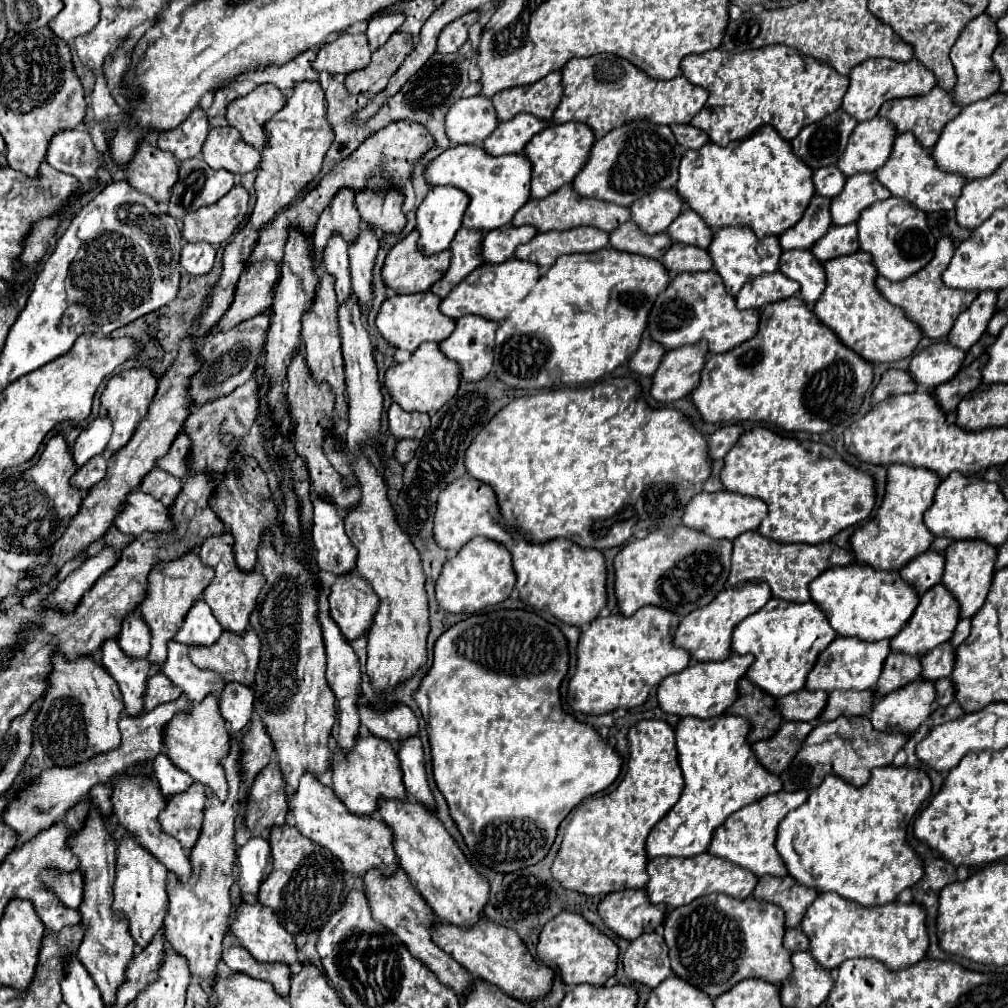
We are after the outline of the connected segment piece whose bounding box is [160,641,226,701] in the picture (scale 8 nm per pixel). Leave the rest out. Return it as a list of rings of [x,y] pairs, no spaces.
[[[176,641],[168,643],[168,659],[160,671],[166,673],[192,701],[202,701],[208,693],[220,695],[226,685],[218,673],[198,669],[188,657],[188,647]]]

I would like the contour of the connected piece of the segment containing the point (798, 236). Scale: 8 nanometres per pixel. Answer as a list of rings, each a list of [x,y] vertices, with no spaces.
[[[816,195],[810,201],[802,219],[792,229],[786,229],[780,235],[780,245],[784,251],[788,251],[788,249],[810,249],[820,237],[826,235],[828,227],[832,225],[830,201],[832,199],[822,197],[822,195]]]

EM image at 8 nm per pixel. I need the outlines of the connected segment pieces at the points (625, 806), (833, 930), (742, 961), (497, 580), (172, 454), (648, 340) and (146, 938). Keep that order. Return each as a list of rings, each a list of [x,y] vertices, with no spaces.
[[[640,721],[630,729],[628,743],[630,761],[622,783],[612,793],[582,803],[564,831],[552,875],[566,889],[586,895],[608,895],[612,891],[644,889],[648,885],[646,837],[678,803],[684,777],[678,765],[676,733],[666,721]]]
[[[822,893],[808,907],[800,927],[810,939],[812,957],[826,969],[836,969],[854,957],[876,957],[890,969],[906,969],[922,961],[930,945],[926,909],[918,903],[892,901],[888,905],[862,907],[838,893]]]
[[[722,893],[704,895],[680,909],[672,909],[664,923],[664,939],[670,947],[672,971],[680,979],[708,993],[712,999],[720,997],[722,993],[732,989],[736,983],[750,977],[782,983],[788,977],[788,973],[792,973],[792,963],[790,963],[792,953],[784,947],[784,931],[786,931],[784,911],[778,905],[768,901],[756,901],[752,897],[736,899]]]
[[[474,537],[458,551],[454,559],[446,561],[436,583],[436,599],[438,605],[450,613],[476,613],[484,607],[506,601],[514,585],[516,573],[512,567],[510,551],[502,543]]]
[[[180,433],[180,437],[176,439],[176,445],[172,445],[172,449],[168,451],[168,457],[164,457],[164,461],[160,461],[160,469],[168,471],[170,475],[182,479],[188,475],[188,457],[190,457],[190,449],[192,449],[192,441],[186,433]]]
[[[646,335],[640,343],[640,349],[628,361],[628,367],[636,375],[648,375],[650,377],[656,373],[664,355],[666,355],[666,347],[660,345],[658,341],[654,341],[650,335]]]
[[[124,835],[120,839],[114,883],[114,913],[116,917],[128,921],[130,935],[140,947],[146,947],[152,937],[164,927],[164,917],[168,913],[166,879],[168,869],[164,869],[164,865],[160,865],[156,857],[152,857],[144,847],[140,847],[132,835]]]

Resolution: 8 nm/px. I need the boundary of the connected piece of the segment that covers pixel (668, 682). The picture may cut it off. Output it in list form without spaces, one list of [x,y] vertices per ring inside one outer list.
[[[732,653],[724,661],[692,663],[684,671],[666,677],[658,687],[658,701],[662,711],[676,713],[680,717],[692,715],[700,719],[710,719],[722,715],[738,699],[738,681],[746,675],[748,667],[754,663],[754,655],[736,655]]]

